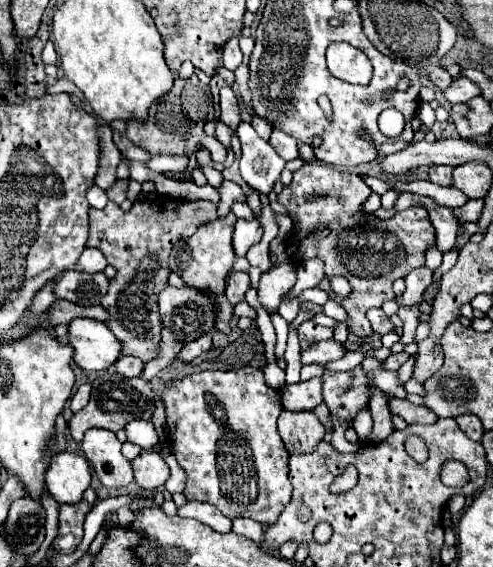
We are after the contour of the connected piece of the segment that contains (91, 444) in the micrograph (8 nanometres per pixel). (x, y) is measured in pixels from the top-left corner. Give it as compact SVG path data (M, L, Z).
M92 428L84 434L82 450L94 468L98 480L108 488L128 486L132 482L132 466L120 452L120 440L114 432Z

